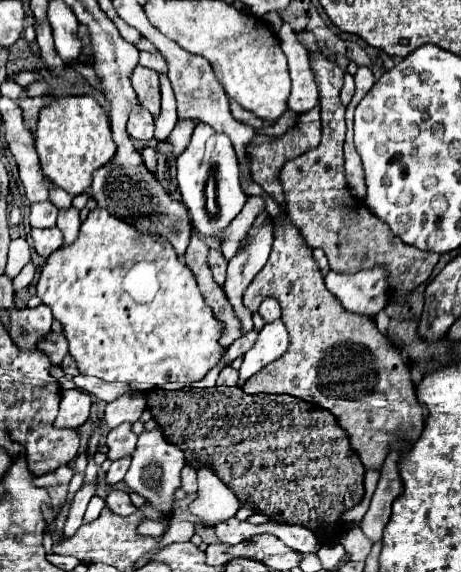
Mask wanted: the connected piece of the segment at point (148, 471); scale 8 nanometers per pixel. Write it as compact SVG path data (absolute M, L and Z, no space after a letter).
M157 429L143 431L137 441L135 455L131 459L131 467L125 475L125 483L131 491L145 497L161 517L171 517L175 511L175 491L181 485L181 469L185 467L185 455L179 447L165 441L165 435Z

